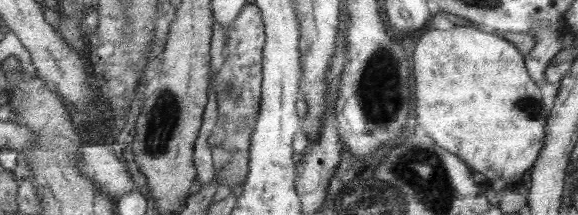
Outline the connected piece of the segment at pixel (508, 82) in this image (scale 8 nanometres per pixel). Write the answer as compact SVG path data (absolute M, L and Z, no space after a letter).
M454 26L446 31L430 29L414 46L412 62L414 78L418 78L414 89L417 128L422 128L444 150L454 150L458 158L466 158L470 170L480 172L485 183L496 178L515 181L532 168L545 142L545 121L549 111L542 104L540 88L529 77L524 56L516 47L476 26Z

